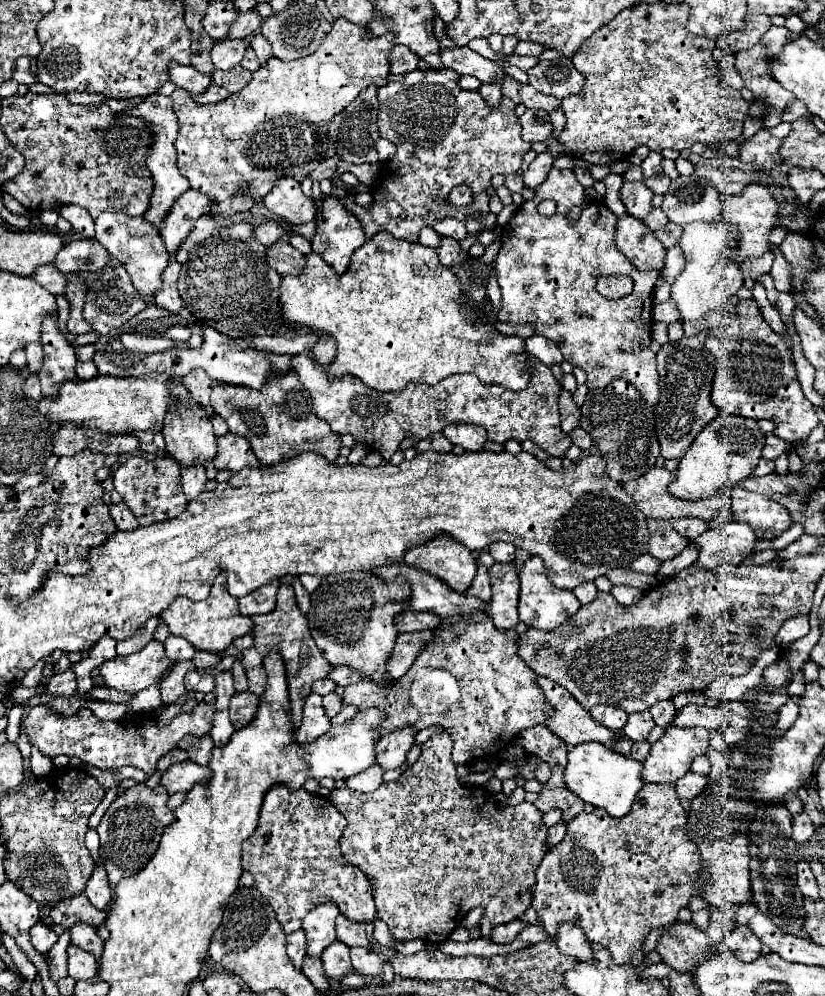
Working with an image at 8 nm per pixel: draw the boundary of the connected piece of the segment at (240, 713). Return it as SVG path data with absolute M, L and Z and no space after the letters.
M243 691L243 693L235 693L230 700L230 716L233 719L235 729L241 729L245 725L249 725L255 719L259 707L259 697Z

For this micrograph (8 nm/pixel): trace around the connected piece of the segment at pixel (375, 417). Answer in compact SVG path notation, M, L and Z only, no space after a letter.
M322 333L319 343L309 351L293 357L293 369L299 381L313 397L313 413L327 421L335 433L351 433L359 443L373 451L379 451L387 461L397 451L399 443L407 437L423 439L429 433L443 431L449 423L473 423L487 429L489 441L505 443L515 439L523 443L531 439L543 451L553 457L563 457L571 445L571 435L563 433L559 425L559 391L561 383L555 379L551 369L541 363L535 355L527 353L527 369L531 373L529 387L523 391L509 391L497 385L485 385L469 375L453 375L435 387L409 385L399 393L383 393L369 389L361 379L353 375L343 375L331 381L325 375L325 365L329 365L336 355L336 341Z

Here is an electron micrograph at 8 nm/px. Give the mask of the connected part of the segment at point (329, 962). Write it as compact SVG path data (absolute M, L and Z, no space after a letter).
M333 941L323 953L321 953L321 961L325 965L325 973L329 977L343 977L347 973L351 973L351 949L341 943L341 941Z

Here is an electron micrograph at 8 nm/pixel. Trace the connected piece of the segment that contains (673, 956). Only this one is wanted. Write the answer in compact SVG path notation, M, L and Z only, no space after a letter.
M677 921L669 927L669 931L663 931L655 951L661 955L661 961L677 971L687 973L701 963L699 955L705 955L703 961L713 955L707 945L709 939L703 929L697 929L693 923Z

